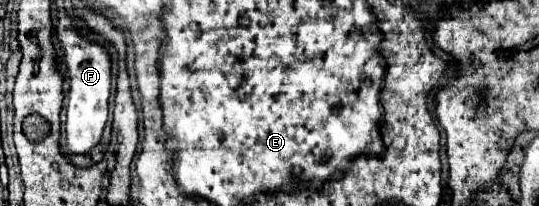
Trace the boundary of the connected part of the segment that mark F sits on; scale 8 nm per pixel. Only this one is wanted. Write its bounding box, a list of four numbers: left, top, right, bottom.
[57,16,111,154]

